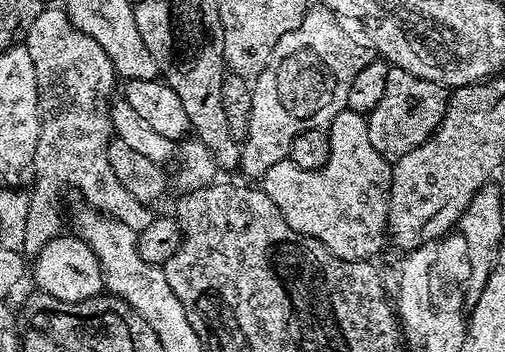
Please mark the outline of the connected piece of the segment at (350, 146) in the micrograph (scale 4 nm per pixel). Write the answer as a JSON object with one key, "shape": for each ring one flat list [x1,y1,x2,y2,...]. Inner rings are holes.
{"shape":[[346,107,332,121,330,133,330,159,321,169,306,171,293,161,279,161,265,171,262,192,274,199,294,231,318,239,342,259,368,261,384,241,386,245,392,165,374,151,365,114],[339,137,356,137,356,141,339,141]]}

